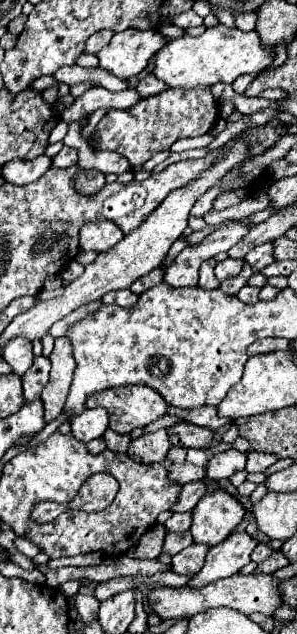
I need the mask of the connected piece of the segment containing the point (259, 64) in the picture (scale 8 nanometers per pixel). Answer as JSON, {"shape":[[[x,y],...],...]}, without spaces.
{"shape":[[[225,25],[209,27],[201,37],[183,35],[173,39],[157,51],[153,75],[163,81],[169,89],[193,89],[193,87],[211,87],[215,83],[231,85],[239,75],[259,73],[273,63],[273,55],[261,47],[257,31],[243,33],[241,29],[227,29]]]}

